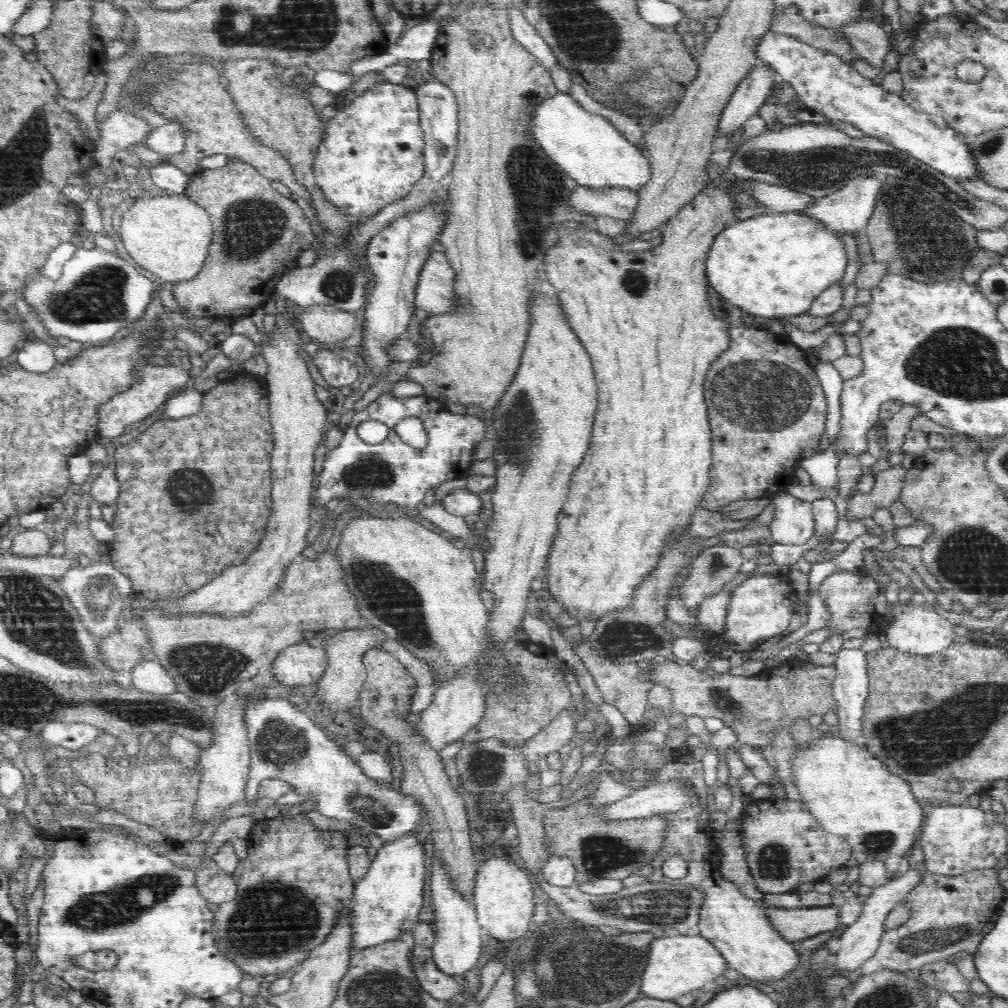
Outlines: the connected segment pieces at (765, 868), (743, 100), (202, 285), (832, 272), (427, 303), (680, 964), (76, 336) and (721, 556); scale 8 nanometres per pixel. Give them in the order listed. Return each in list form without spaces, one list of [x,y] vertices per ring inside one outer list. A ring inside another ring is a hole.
[[[788,798],[753,799],[744,806],[740,829],[750,874],[756,882],[758,891],[768,895],[795,892],[800,885],[807,882],[826,881],[826,877],[830,876],[836,867],[844,865],[854,854],[846,839],[822,829],[820,823],[816,822],[816,817],[810,814],[802,801]]]
[[[758,62],[752,72],[738,84],[736,92],[722,111],[718,133],[734,133],[740,129],[747,120],[757,114],[769,96],[771,86],[777,81],[774,69]]]
[[[229,158],[228,164],[218,169],[201,169],[192,175],[189,188],[184,196],[201,206],[212,218],[214,224],[214,244],[210,248],[210,256],[206,266],[198,276],[187,281],[174,283],[174,296],[182,308],[186,308],[196,318],[214,318],[228,316],[232,312],[256,309],[263,306],[274,295],[276,284],[288,270],[298,268],[298,259],[304,250],[313,249],[312,243],[317,238],[312,233],[310,219],[300,209],[298,204],[278,194],[271,186],[271,181],[265,179],[256,168],[250,164]]]
[[[786,212],[786,213],[765,213],[762,215],[756,215],[752,218],[744,220],[735,220],[727,225],[718,236],[713,240],[712,246],[708,250],[707,260],[705,261],[705,275],[708,279],[710,286],[722,294],[728,302],[740,306],[743,310],[748,310],[756,316],[763,316],[771,320],[778,320],[782,317],[794,316],[798,314],[804,314],[812,306],[812,302],[816,300],[816,296],[828,288],[830,284],[834,284],[836,280],[842,280],[846,267],[848,266],[848,254],[844,249],[844,243],[840,240],[840,237],[836,235],[836,231],[828,230],[828,227],[824,226],[824,223],[813,219],[804,213]]]
[[[432,250],[413,289],[416,306],[433,315],[448,312],[452,308],[452,284],[454,275],[445,254]]]
[[[664,935],[652,940],[648,946],[648,961],[641,980],[641,994],[658,1000],[676,1000],[679,996],[688,994],[702,988],[708,988],[714,984],[716,978],[720,978],[726,970],[726,959],[708,939],[698,935]]]
[[[79,245],[74,256],[64,264],[62,276],[58,277],[58,282],[48,282],[36,276],[32,286],[22,294],[38,310],[38,314],[42,316],[53,338],[68,336],[72,341],[94,346],[103,344],[104,340],[110,340],[120,328],[140,320],[152,302],[154,286],[150,275],[141,271],[140,268],[134,268],[118,255],[100,247],[84,249]]]
[[[726,544],[702,549],[680,584],[681,603],[686,612],[690,608],[694,614],[702,600],[722,590],[722,586],[739,572],[744,560],[740,550]]]

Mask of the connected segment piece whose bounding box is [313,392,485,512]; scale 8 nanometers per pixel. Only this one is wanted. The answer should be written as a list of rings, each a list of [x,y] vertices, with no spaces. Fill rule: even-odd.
[[[390,392],[383,393],[352,417],[338,446],[326,453],[326,462],[313,489],[313,507],[324,507],[330,500],[366,498],[387,507],[397,504],[400,509],[412,512],[426,498],[428,490],[434,488],[440,493],[466,478],[475,460],[472,456],[476,444],[480,444],[484,432],[484,420],[467,413],[452,413],[436,399],[428,396],[397,398]],[[406,417],[420,418],[424,422],[429,439],[423,449],[414,448],[397,436],[395,426]],[[367,420],[378,420],[390,428],[384,442],[368,444],[359,440],[356,428]]]

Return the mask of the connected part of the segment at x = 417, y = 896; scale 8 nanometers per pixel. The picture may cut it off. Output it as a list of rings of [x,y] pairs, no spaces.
[[[406,833],[398,840],[384,843],[378,849],[377,855],[374,860],[371,860],[371,865],[362,880],[355,883],[348,920],[349,930],[352,931],[352,936],[349,937],[351,952],[398,939],[404,931],[410,931],[414,927],[414,920],[418,920],[418,912],[424,902],[424,876],[426,876],[426,853],[416,833]]]

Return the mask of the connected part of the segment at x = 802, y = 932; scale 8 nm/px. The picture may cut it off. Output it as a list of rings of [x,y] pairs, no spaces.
[[[814,906],[792,909],[768,907],[767,916],[775,931],[790,943],[804,940],[821,932],[834,931],[840,924],[839,909]]]

